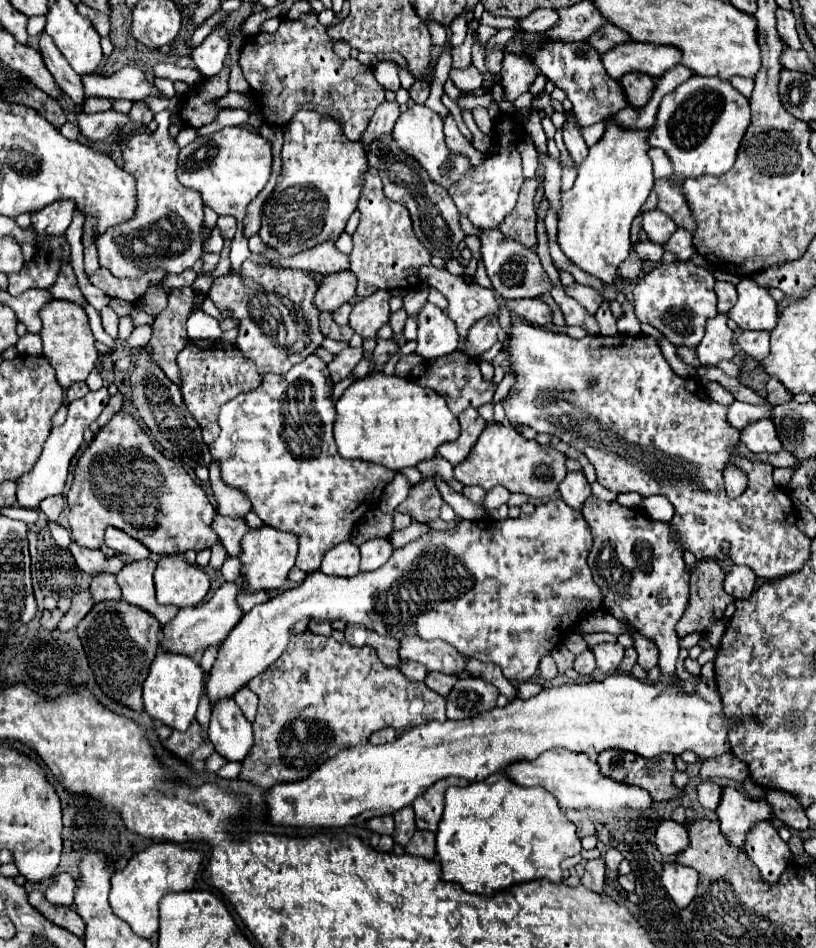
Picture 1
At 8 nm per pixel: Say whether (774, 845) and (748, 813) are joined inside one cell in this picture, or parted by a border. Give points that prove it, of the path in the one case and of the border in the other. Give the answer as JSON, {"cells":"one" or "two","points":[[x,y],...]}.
{"cells":"two","points":[[744,851],[745,837],[746,834],[750,831],[750,828],[752,828],[752,826],[756,824],[756,822],[764,820],[774,820]]}

